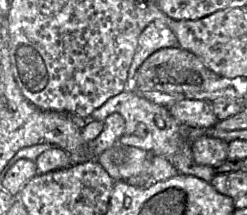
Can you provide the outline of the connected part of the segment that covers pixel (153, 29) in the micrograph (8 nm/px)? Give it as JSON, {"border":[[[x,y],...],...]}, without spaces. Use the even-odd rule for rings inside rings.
{"border":[[[161,21],[151,22],[140,34],[138,45],[128,71],[128,87],[143,62],[154,52],[162,48],[176,47],[178,40],[173,31]]]}

